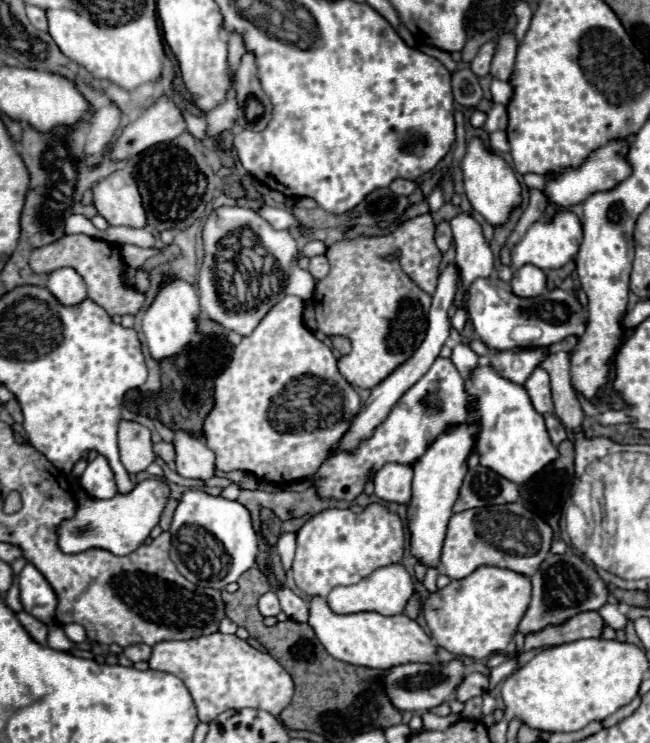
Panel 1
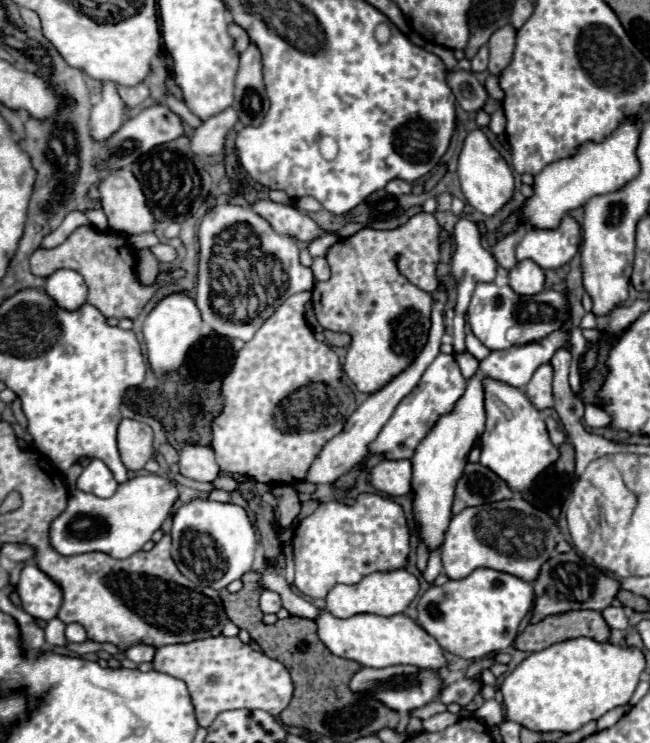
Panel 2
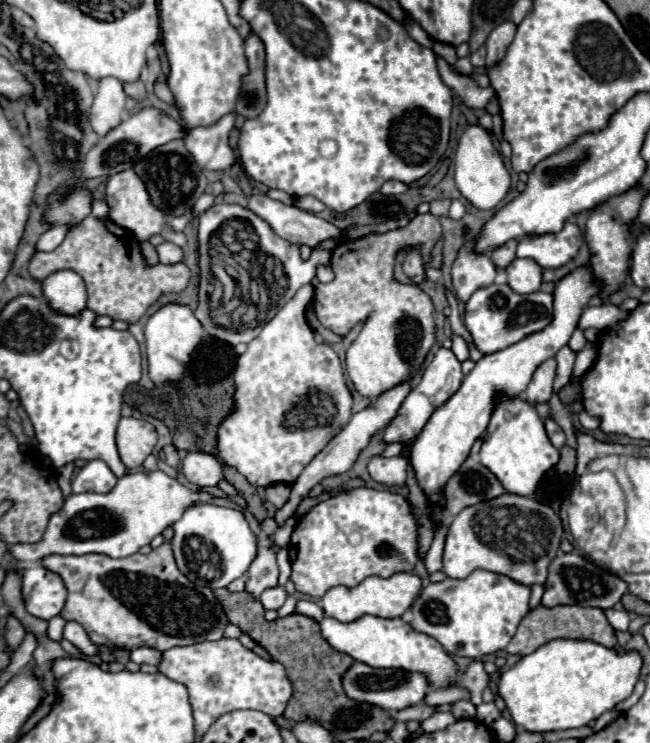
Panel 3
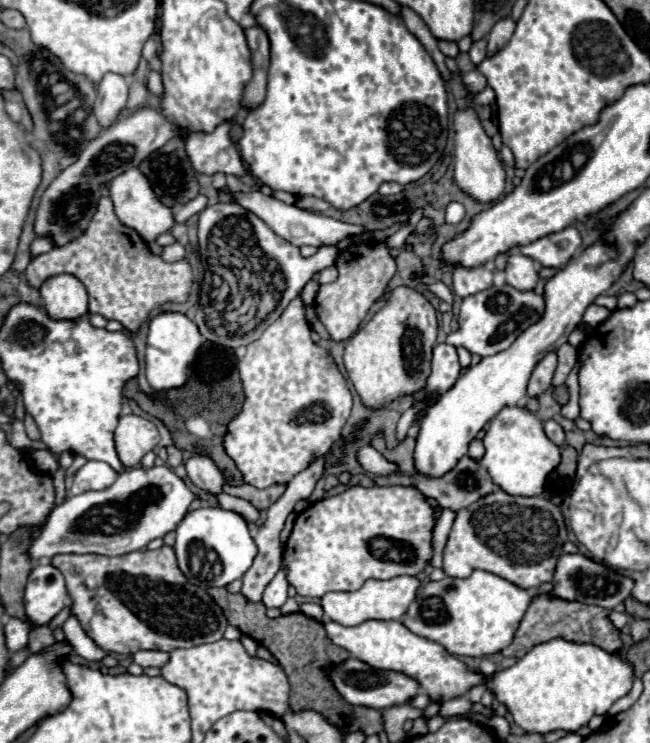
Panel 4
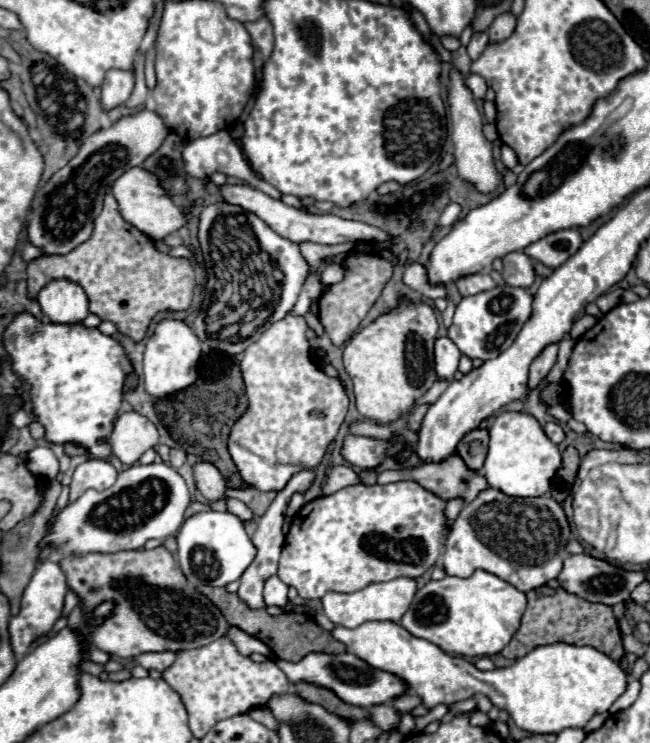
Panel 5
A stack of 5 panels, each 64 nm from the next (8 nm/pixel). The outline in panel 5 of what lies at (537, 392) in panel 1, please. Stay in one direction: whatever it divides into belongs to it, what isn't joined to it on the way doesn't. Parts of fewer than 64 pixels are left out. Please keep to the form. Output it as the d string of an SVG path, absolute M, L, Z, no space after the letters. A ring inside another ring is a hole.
M548 344L548 348L544 348L544 352L540 352L540 356L536 356L536 360L530 364L530 388L536 388L546 378L546 374L556 362L556 352L558 344Z

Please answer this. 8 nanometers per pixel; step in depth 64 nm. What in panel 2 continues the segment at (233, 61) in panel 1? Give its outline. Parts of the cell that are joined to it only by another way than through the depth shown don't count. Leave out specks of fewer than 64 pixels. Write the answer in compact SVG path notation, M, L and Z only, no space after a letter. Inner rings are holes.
M230 22L230 24L228 24L228 32L230 32L230 36L236 40L236 50L238 50L238 52L244 52L244 48L248 48L248 44L250 44L248 34L244 32L244 28L240 28L236 22Z

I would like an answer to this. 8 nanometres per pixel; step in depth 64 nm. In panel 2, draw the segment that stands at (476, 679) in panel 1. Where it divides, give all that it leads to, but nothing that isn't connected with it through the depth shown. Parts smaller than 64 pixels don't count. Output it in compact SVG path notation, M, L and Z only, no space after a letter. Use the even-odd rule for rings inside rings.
M462 678L460 682L454 682L454 684L444 684L444 688L440 688L440 696L438 700L442 704L460 704L460 706L466 706L474 696L476 692L480 692L482 684L478 680L470 680L470 678Z

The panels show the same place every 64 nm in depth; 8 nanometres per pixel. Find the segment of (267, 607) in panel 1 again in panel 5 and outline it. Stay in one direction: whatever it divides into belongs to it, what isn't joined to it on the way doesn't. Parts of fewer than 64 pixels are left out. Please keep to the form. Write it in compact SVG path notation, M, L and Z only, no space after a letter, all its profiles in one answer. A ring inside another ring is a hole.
M270 576L264 584L264 602L266 606L286 606L288 604L288 586L278 578Z

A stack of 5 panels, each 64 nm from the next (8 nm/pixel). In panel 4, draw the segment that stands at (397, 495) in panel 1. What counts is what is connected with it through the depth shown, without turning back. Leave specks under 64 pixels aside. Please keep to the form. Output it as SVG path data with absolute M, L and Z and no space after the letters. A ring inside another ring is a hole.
M372 444L360 446L358 452L356 452L356 460L358 460L358 464L360 464L366 472L374 472L374 474L378 474L378 476L388 476L388 474L392 474L392 472L398 468L396 464L388 462Z

